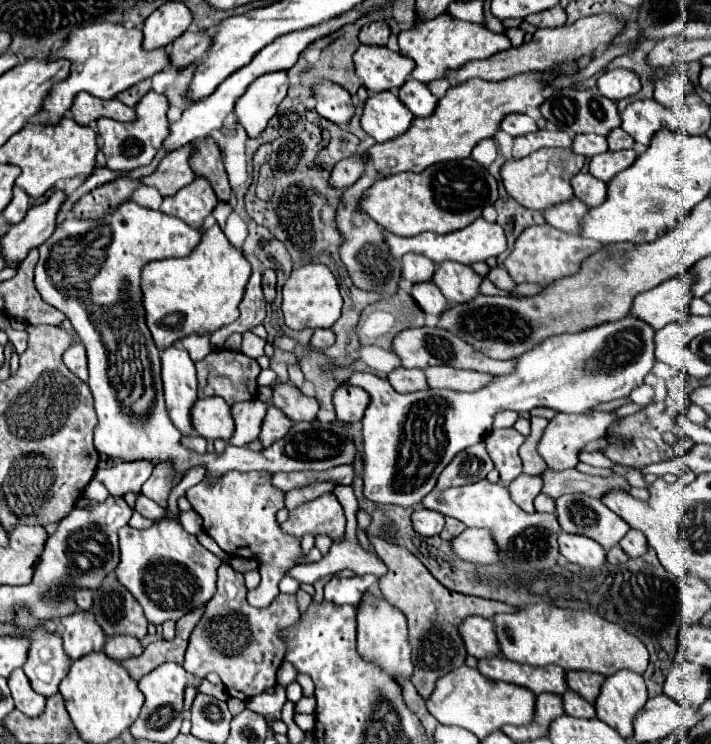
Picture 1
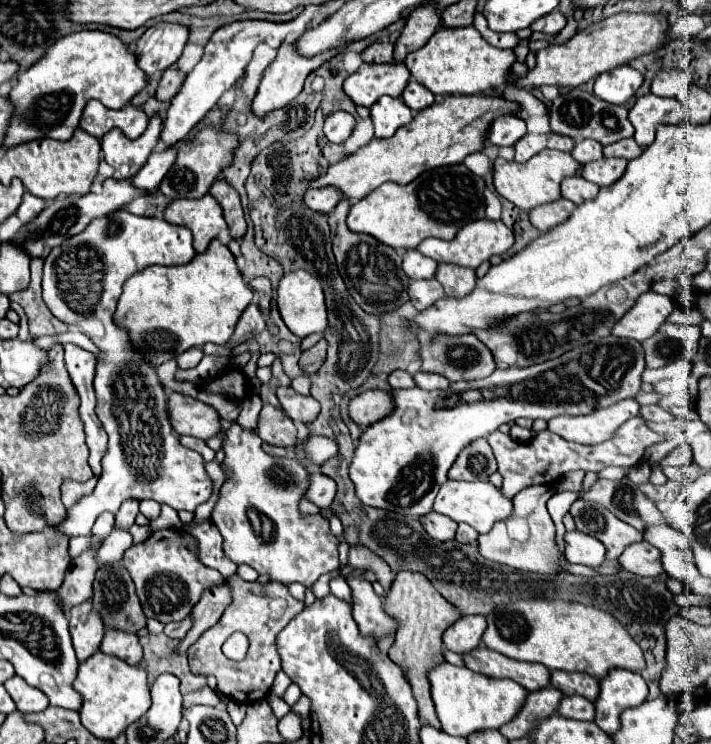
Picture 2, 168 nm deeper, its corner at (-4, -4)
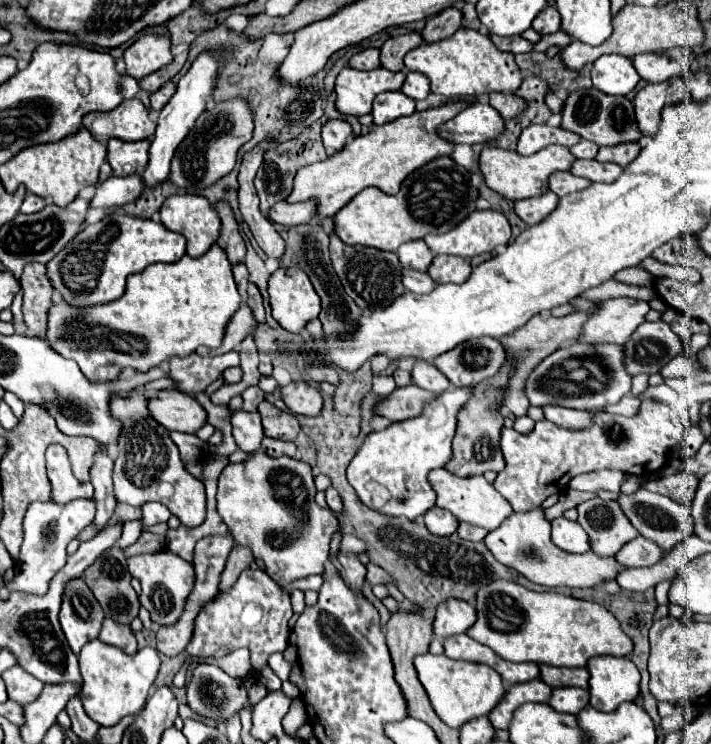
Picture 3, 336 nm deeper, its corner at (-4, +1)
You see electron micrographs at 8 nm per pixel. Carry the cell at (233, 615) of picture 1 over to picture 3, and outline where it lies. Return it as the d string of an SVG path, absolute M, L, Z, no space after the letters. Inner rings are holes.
M245 570L237 584L225 592L217 594L215 600L205 604L195 620L195 632L187 644L187 652L193 658L209 658L219 650L231 654L235 648L247 648L251 652L251 666L255 672L267 666L267 660L275 652L287 648L289 620L293 616L289 594L271 580L263 570Z

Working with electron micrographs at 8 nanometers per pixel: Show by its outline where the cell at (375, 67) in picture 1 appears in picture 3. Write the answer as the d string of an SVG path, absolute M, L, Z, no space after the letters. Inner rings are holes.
M343 68L335 82L337 94L337 110L343 114L369 114L373 98L379 92L401 90L405 80L405 72L389 72L387 68L377 70L357 70Z

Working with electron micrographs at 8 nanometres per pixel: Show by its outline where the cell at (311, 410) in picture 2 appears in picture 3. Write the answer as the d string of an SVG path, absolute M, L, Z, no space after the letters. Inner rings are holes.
M291 382L283 386L281 400L289 408L289 412L303 414L303 416L317 416L323 408L319 390L307 382Z

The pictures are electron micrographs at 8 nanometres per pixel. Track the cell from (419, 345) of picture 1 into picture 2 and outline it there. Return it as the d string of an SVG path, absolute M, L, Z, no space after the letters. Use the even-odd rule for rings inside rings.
M465 335L465 337L435 337L433 341L425 343L421 351L421 371L427 373L439 373L443 377L449 377L449 381L473 381L473 379L483 379L489 377L495 371L495 361L491 351L475 337L475 335Z

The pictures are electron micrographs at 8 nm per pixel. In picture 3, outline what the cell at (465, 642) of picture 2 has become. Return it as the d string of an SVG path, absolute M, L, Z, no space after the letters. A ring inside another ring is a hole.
M447 600L437 606L433 632L445 640L449 636L465 634L473 622L477 622L477 612L471 604L463 600Z

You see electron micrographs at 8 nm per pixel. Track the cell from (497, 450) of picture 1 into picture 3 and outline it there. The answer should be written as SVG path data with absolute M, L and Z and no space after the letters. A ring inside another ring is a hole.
M651 400L641 402L641 410L633 418L617 414L597 414L591 428L563 430L549 420L535 424L531 434L519 434L513 428L501 428L501 452L505 456L505 470L497 474L493 486L509 500L515 512L525 512L541 504L551 486L563 490L569 480L583 472L593 470L621 470L625 474L645 476L645 472L657 472L665 464L667 452L681 442L683 424L675 412L665 404Z

